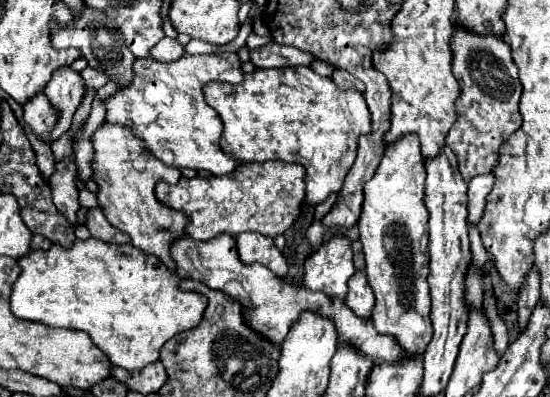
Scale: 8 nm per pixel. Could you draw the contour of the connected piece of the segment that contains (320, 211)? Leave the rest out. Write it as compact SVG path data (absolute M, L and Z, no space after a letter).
M332 193L324 203L321 203L315 207L314 220L322 220L323 217L330 212L334 203L336 202L338 193Z

